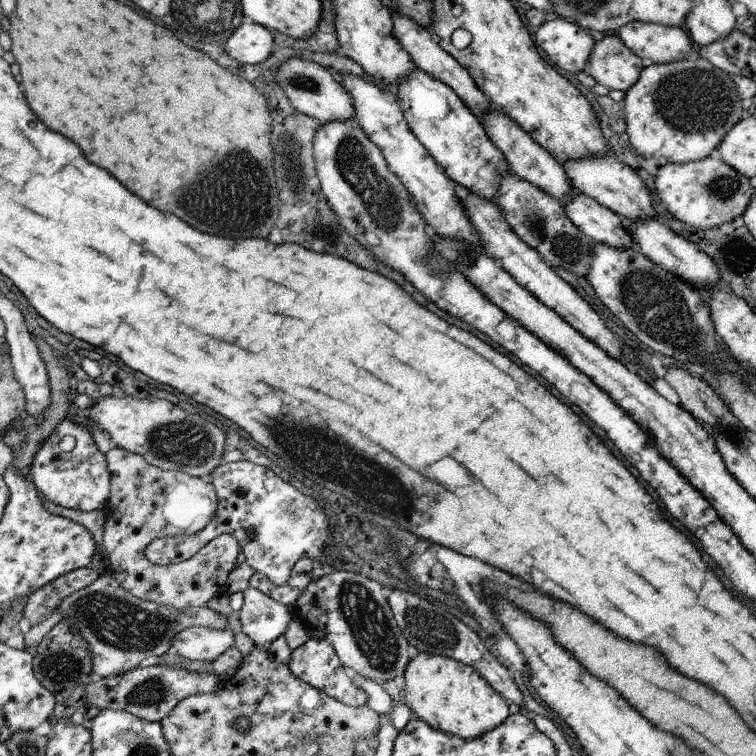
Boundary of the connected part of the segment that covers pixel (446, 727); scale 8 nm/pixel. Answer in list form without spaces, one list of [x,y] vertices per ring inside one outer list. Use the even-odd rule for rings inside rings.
[[[419,653],[405,671],[406,705],[414,717],[432,729],[463,740],[478,739],[498,729],[510,716],[505,699],[497,694],[470,666],[456,660]]]

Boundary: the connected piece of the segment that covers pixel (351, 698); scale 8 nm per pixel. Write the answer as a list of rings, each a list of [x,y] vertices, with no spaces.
[[[311,633],[309,640],[296,648],[290,656],[288,668],[299,680],[310,684],[313,688],[319,689],[327,696],[350,706],[364,706],[368,703],[368,696],[366,692],[356,686],[353,682],[352,672],[339,662],[337,653],[332,644],[329,644],[323,637],[317,633]]]

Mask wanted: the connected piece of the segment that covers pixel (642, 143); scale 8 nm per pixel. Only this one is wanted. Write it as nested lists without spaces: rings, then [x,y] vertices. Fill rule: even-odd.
[[[701,57],[671,64],[645,63],[638,81],[625,93],[622,104],[632,151],[644,159],[654,158],[660,167],[669,163],[687,164],[707,158],[731,128],[741,122],[743,111],[742,99],[729,75]]]

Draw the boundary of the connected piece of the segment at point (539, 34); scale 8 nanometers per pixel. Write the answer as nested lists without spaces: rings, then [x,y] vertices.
[[[554,16],[533,34],[537,48],[553,66],[577,74],[585,70],[595,41],[574,22]]]

